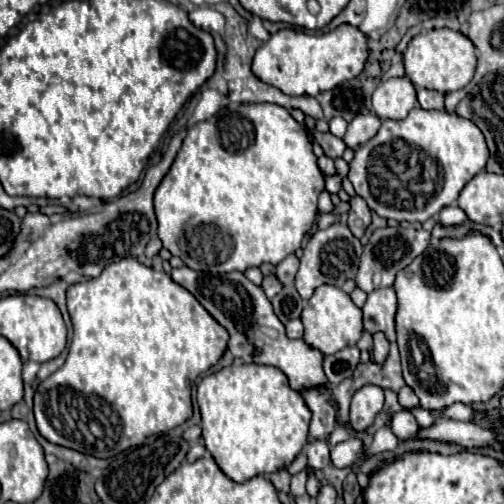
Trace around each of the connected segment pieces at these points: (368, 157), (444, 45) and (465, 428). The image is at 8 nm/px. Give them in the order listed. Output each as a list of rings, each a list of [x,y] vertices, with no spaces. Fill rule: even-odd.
[[[414,107],[404,119],[384,119],[378,133],[354,151],[354,159],[348,163],[348,179],[356,193],[366,199],[368,207],[384,219],[396,221],[426,221],[440,213],[440,209],[456,203],[464,185],[480,171],[488,161],[488,147],[482,131],[468,119],[448,111],[426,111]]]
[[[432,29],[416,35],[404,51],[406,75],[416,87],[448,93],[452,89],[466,87],[476,69],[476,49],[466,35],[452,29]]]
[[[436,419],[432,427],[428,429],[420,429],[418,437],[430,437],[430,439],[442,439],[442,441],[450,441],[450,443],[458,443],[464,445],[466,449],[474,449],[474,447],[484,447],[484,445],[494,445],[500,447],[496,443],[496,433],[488,427],[480,427],[476,423],[464,423],[464,421],[450,421],[450,419]]]

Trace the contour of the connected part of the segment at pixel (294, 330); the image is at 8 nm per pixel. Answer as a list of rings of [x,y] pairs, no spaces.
[[[292,319],[286,323],[286,333],[290,339],[302,339],[302,333],[304,333],[304,325],[300,319]]]

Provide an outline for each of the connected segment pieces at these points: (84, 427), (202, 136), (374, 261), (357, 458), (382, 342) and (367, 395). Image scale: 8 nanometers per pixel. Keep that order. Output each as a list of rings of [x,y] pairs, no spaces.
[[[124,257],[124,261],[108,265],[98,279],[88,279],[84,283],[70,285],[68,287],[68,313],[70,313],[70,319],[74,325],[74,337],[72,337],[64,365],[58,371],[54,371],[48,379],[44,379],[36,389],[36,395],[34,395],[36,425],[44,439],[48,439],[56,445],[86,453],[86,455],[102,457],[102,459],[114,457],[114,455],[126,451],[128,447],[142,445],[146,437],[168,433],[170,429],[174,429],[174,427],[182,425],[186,419],[190,419],[192,417],[192,401],[190,401],[192,381],[196,381],[200,373],[210,369],[222,357],[226,343],[228,343],[228,331],[196,301],[196,297],[190,291],[186,291],[184,287],[174,283],[168,273],[146,267],[146,265],[138,263],[134,257]]]
[[[232,105],[232,107],[224,107],[218,115],[210,117],[206,121],[200,121],[188,129],[170,171],[166,173],[162,183],[158,185],[158,189],[154,193],[158,237],[160,237],[162,245],[172,255],[176,255],[184,261],[184,265],[188,265],[190,269],[196,269],[196,271],[204,271],[204,273],[226,273],[226,271],[234,271],[234,269],[246,271],[248,267],[260,267],[262,263],[278,265],[284,257],[288,257],[290,253],[296,253],[296,249],[302,245],[306,231],[312,227],[314,213],[318,207],[318,195],[322,189],[324,189],[324,177],[322,177],[322,171],[316,163],[316,155],[312,153],[312,141],[308,137],[308,131],[304,125],[300,125],[290,115],[288,109],[284,109],[280,105]]]
[[[384,227],[384,229],[376,229],[368,243],[364,245],[362,257],[360,257],[360,265],[358,265],[358,273],[356,273],[356,285],[370,293],[376,287],[390,287],[394,283],[394,277],[400,269],[408,267],[414,257],[418,257],[430,243],[430,233],[424,229],[412,229],[412,227]]]
[[[348,439],[344,443],[338,443],[336,447],[332,447],[330,451],[332,463],[336,467],[350,467],[352,463],[360,463],[364,457],[364,447],[360,439]]]
[[[374,333],[374,351],[372,351],[372,357],[374,357],[378,363],[382,363],[382,361],[386,359],[388,347],[390,347],[390,343],[386,341],[384,333]]]
[[[364,385],[352,397],[350,421],[354,429],[366,429],[374,417],[384,409],[384,391],[376,385]]]

